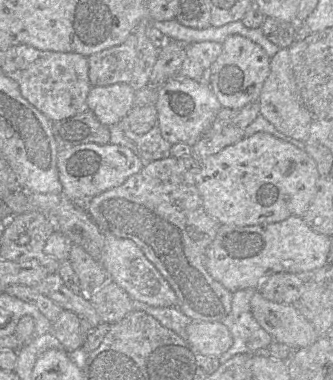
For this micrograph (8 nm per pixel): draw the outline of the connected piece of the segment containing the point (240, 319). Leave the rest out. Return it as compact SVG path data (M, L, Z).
M246 288L232 295L231 311L221 322L229 329L233 343L218 357L220 364L239 354L267 355L267 349L274 341L252 315L251 299L255 290Z

